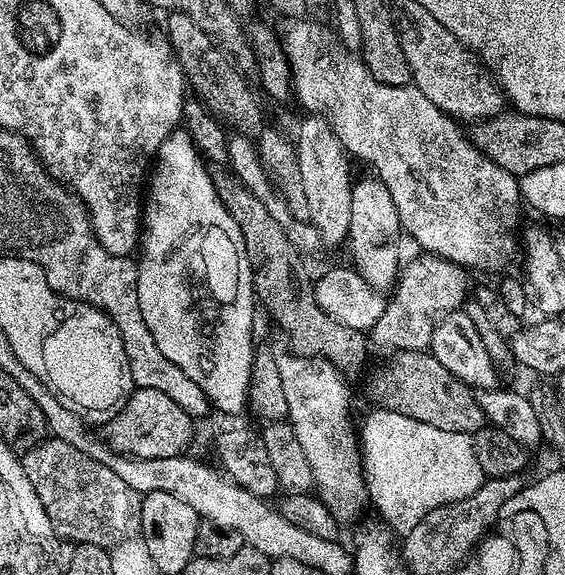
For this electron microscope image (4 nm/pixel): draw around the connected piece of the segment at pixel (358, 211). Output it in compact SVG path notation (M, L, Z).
M367 175L363 181L355 180L350 186L352 191L352 223L350 224L350 257L352 268L358 272L371 288L379 291L393 290L403 264L402 241L404 230L400 223L400 215L396 211L396 203L392 203L392 195L388 195L388 187L373 175Z

